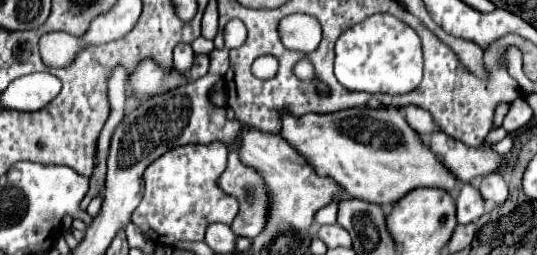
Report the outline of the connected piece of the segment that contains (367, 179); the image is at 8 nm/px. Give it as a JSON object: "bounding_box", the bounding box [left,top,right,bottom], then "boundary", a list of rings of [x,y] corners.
{"bounding_box":[281,108,457,206],"boundary":[[[349,108],[333,114],[307,114],[299,120],[283,114],[281,136],[309,160],[317,174],[339,182],[349,196],[379,206],[393,206],[407,192],[421,186],[447,192],[457,188],[453,174],[441,166],[441,158],[425,146],[397,108]]]}

